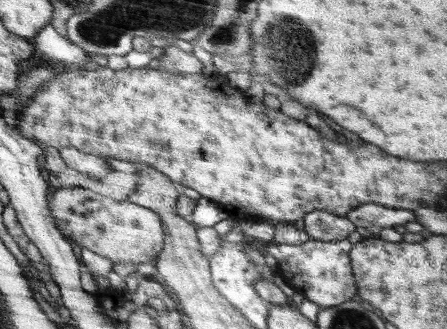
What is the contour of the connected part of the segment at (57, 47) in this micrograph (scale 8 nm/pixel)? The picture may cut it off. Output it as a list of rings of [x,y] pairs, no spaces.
[[[50,22],[45,30],[42,30],[32,40],[37,51],[43,55],[49,55],[62,63],[73,64],[72,70],[81,70],[87,62],[93,60],[92,56],[78,44],[71,42],[69,37],[63,36],[53,22]]]

